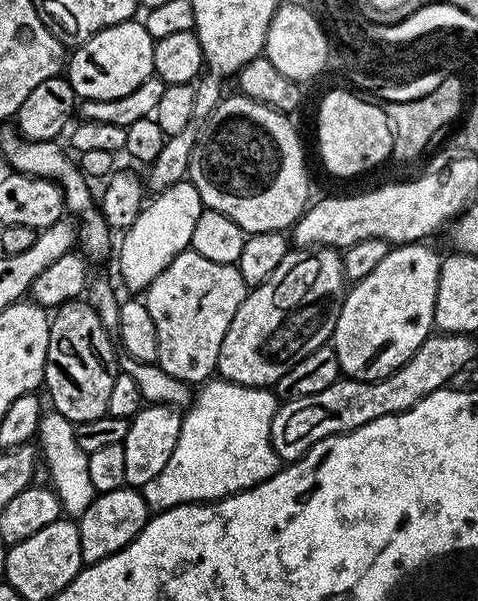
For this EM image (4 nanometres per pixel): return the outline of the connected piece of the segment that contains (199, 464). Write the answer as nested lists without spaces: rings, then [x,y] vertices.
[[[222,379],[208,380],[200,389],[203,390],[200,393],[198,390],[193,404],[186,410],[183,417],[181,435],[177,439],[177,447],[173,447],[173,455],[169,455],[169,463],[165,463],[165,471],[161,471],[161,475],[156,475],[155,478],[149,479],[149,483],[141,486],[141,492],[147,501],[148,510],[162,511],[164,509],[172,509],[178,505],[191,505],[195,501],[222,501],[225,497],[231,497],[235,493],[252,489],[257,483],[261,483],[265,479],[272,477],[274,473],[280,472],[281,462],[271,442],[271,424],[275,418],[275,410],[277,408],[277,398],[274,392],[270,388],[254,389],[253,387],[245,387],[244,385],[235,385],[232,381]]]

